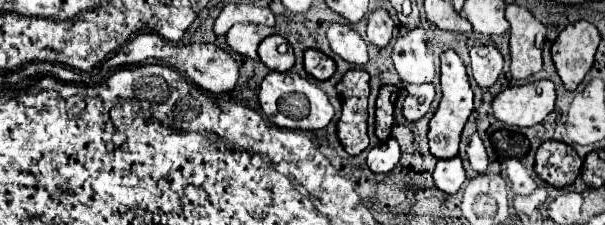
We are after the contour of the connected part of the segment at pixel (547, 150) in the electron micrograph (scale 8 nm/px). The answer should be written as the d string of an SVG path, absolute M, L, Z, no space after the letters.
M548 140L536 152L536 174L554 188L574 184L582 168L582 160L576 150L564 142Z

